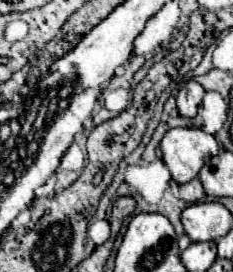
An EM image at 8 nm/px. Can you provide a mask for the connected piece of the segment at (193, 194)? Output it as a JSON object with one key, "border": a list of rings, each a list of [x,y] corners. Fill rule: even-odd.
{"border":[[[194,178],[194,180],[186,182],[186,184],[182,184],[180,190],[178,190],[178,196],[180,196],[182,200],[186,200],[188,204],[194,204],[194,202],[202,200],[206,194],[204,194],[204,186],[202,186],[200,178]]]}

